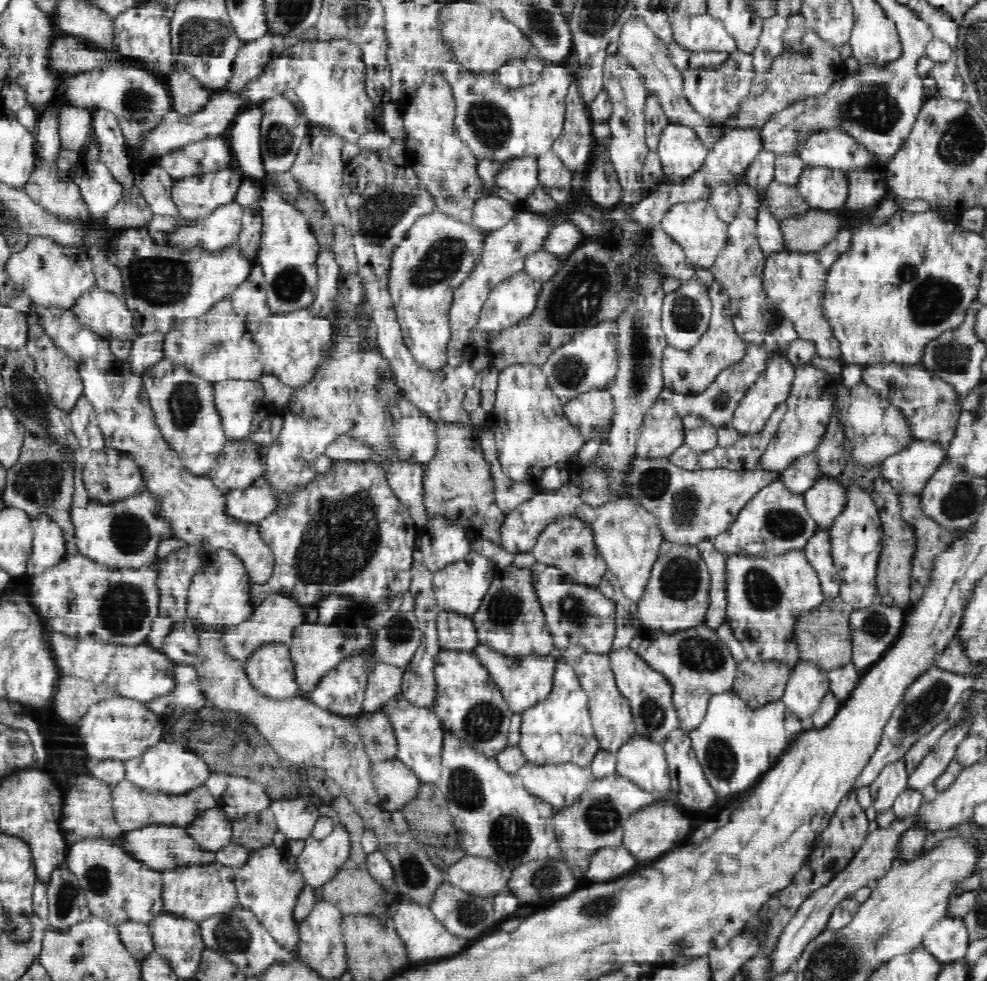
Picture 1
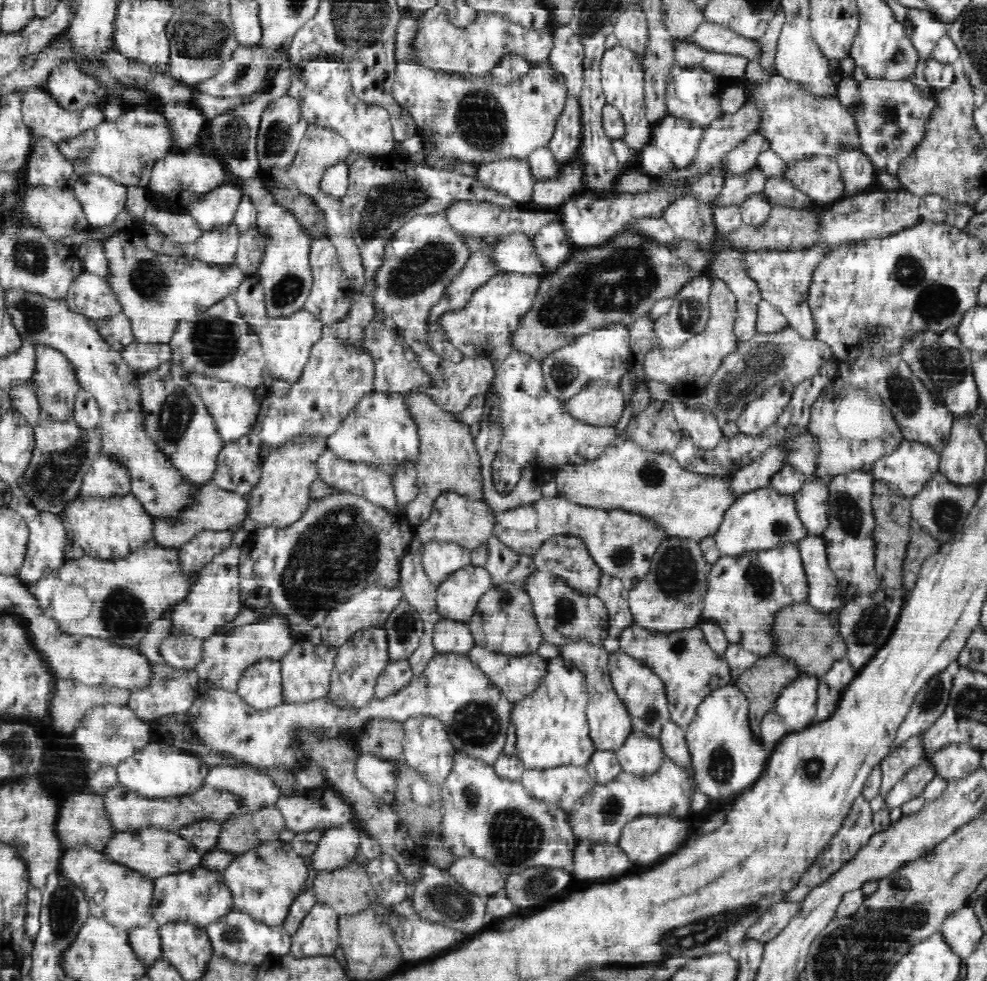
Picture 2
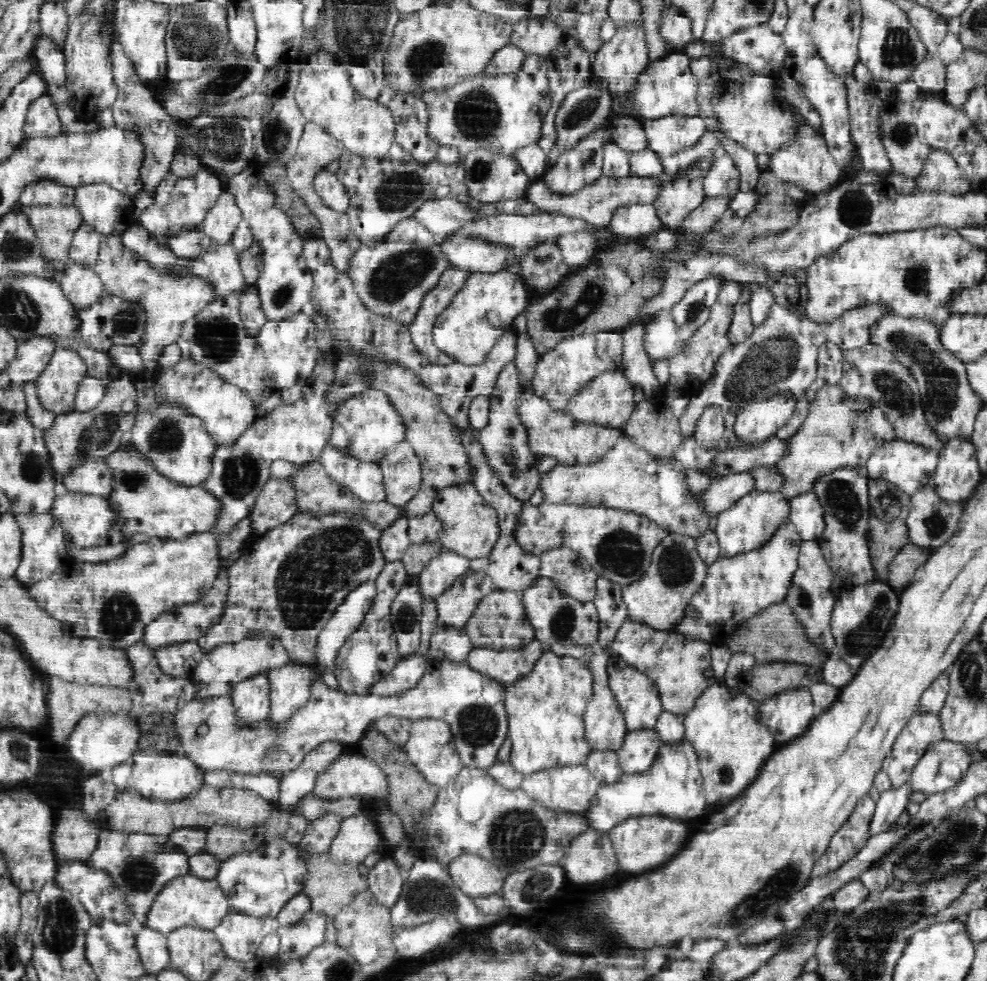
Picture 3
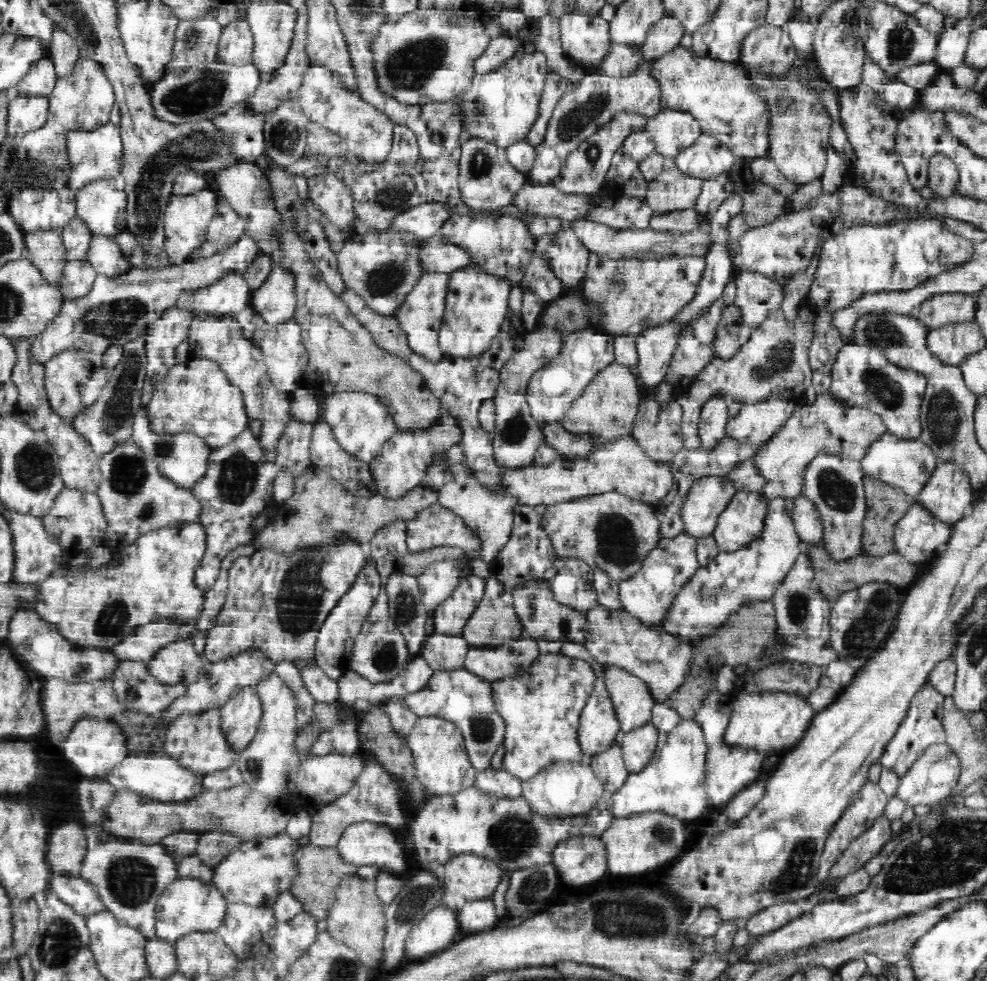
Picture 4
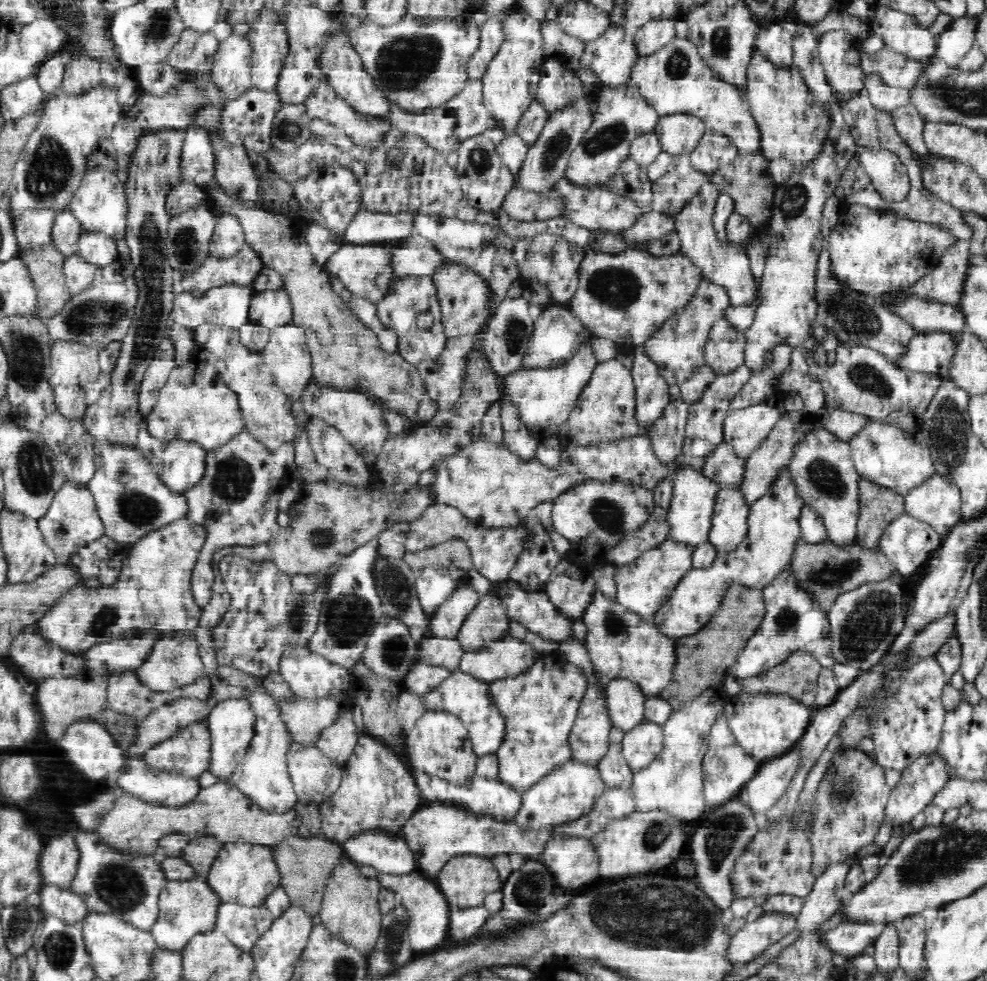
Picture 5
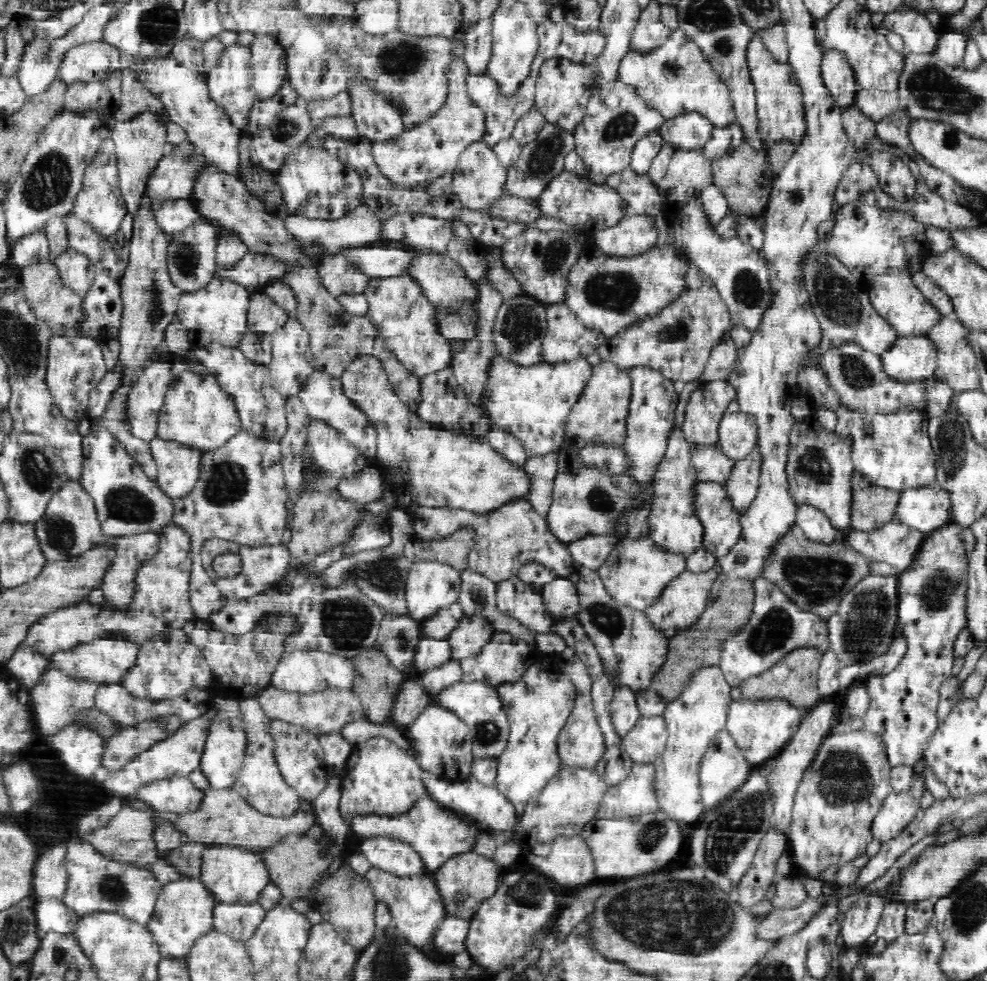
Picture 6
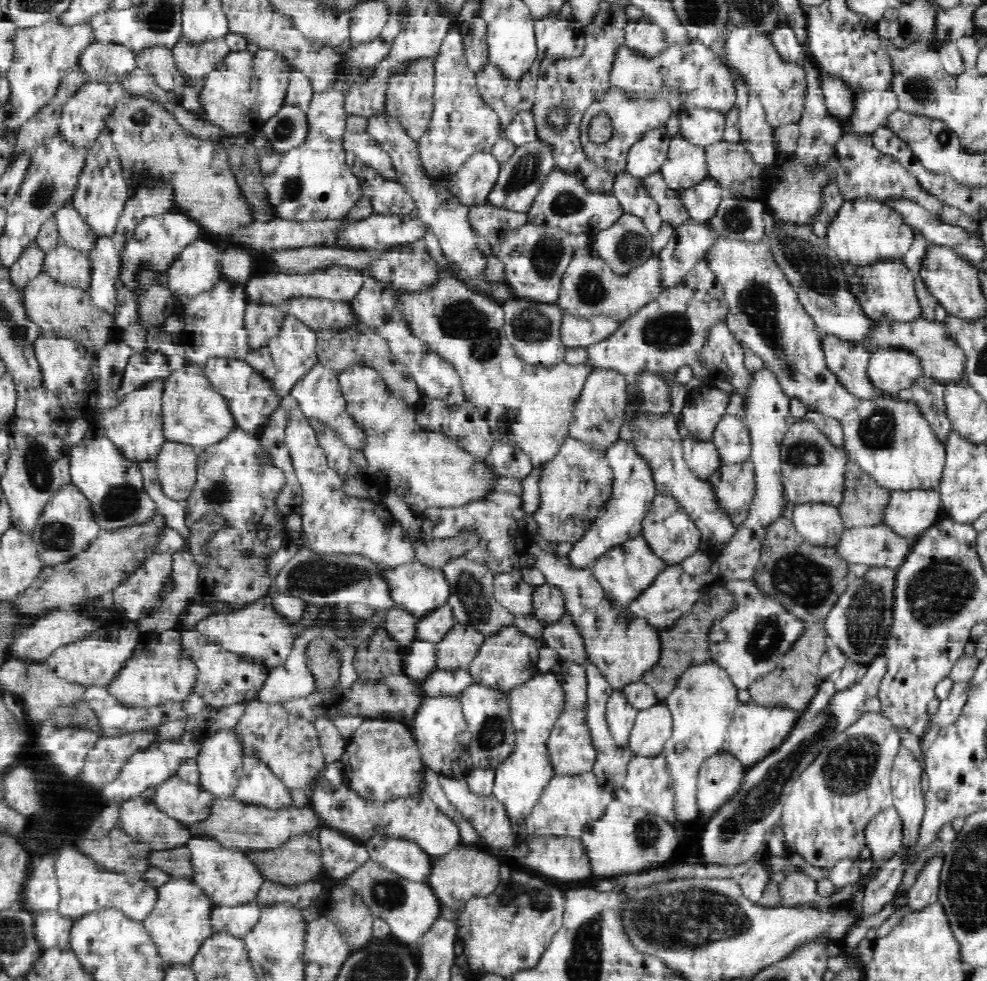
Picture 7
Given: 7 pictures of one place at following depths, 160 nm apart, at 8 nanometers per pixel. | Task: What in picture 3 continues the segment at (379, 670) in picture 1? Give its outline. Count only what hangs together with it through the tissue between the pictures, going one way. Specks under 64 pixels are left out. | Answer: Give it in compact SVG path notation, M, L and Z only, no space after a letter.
M418 654L403 657L388 676L367 688L367 694L390 697L416 688L418 681L422 680L422 676L426 672L428 661L428 658L424 658L424 656L419 656Z

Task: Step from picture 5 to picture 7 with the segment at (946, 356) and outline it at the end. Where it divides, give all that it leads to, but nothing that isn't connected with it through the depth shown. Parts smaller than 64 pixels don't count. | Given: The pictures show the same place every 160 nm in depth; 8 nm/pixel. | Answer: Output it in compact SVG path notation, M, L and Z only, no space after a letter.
M887 349L869 356L866 377L872 388L887 396L909 388L921 375L920 363L910 353Z

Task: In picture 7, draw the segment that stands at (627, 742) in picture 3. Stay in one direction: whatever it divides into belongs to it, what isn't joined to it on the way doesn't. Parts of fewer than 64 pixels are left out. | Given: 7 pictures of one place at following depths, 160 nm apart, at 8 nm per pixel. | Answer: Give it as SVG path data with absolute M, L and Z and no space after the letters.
M666 700L643 708L637 712L628 748L634 755L652 757L660 754L671 737L672 728L672 711L668 709Z

